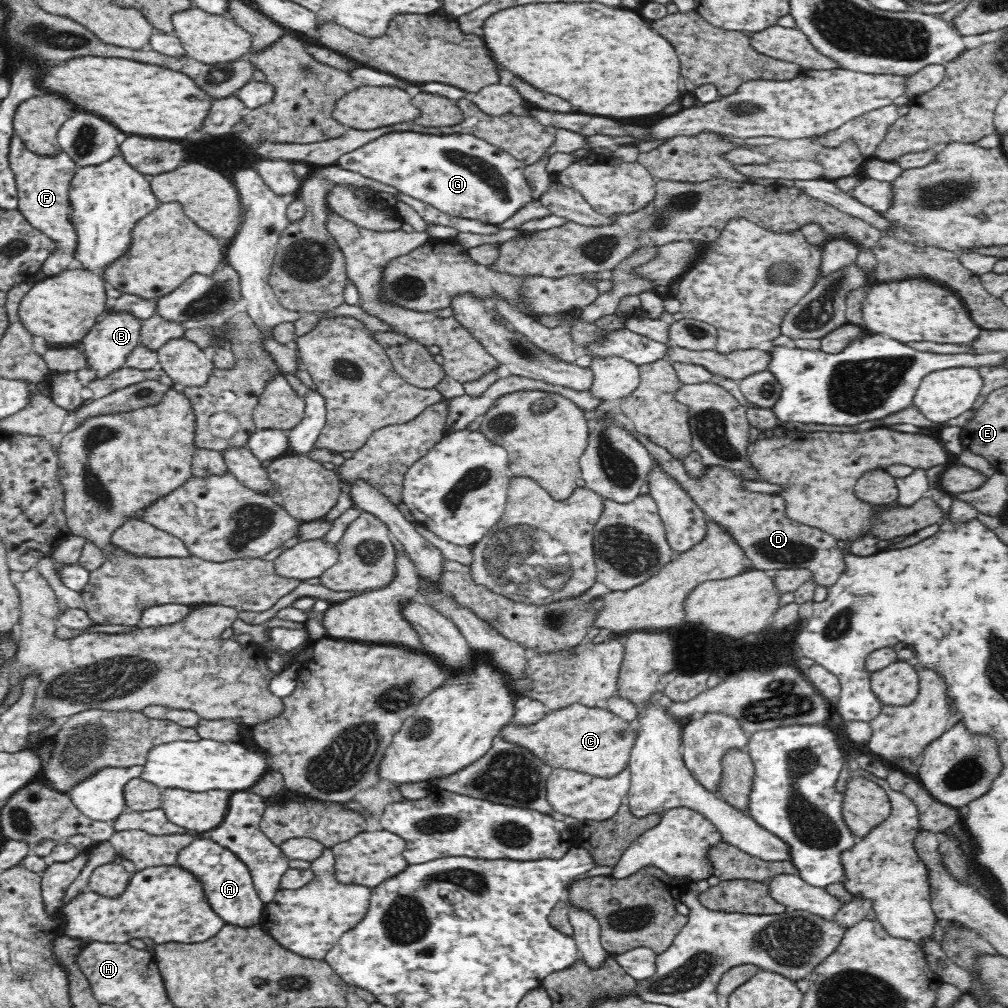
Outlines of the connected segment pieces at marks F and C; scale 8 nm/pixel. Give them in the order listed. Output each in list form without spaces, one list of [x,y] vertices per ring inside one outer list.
[[[16,134],[11,140],[8,158],[17,184],[17,209],[32,228],[44,233],[54,245],[52,252],[42,264],[43,274],[52,277],[76,266],[73,255],[76,251],[76,231],[70,222],[69,192],[78,165],[64,151],[51,157],[34,154]]]
[[[576,703],[548,714],[536,724],[522,727],[516,721],[510,721],[502,730],[501,736],[508,742],[515,742],[536,757],[544,760],[552,769],[567,769],[598,778],[616,778],[624,770],[629,770],[631,750],[636,742],[638,728],[635,723],[628,726],[627,722],[608,709],[589,707]]]

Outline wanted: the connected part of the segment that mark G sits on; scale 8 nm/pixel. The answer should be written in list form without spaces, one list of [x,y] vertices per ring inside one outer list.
[[[410,131],[393,132],[375,138],[371,143],[342,155],[337,164],[344,170],[357,172],[362,176],[394,187],[396,191],[403,192],[446,214],[479,220],[486,224],[499,226],[534,199],[532,188],[524,176],[524,168],[526,168],[524,162],[472,134],[436,136]]]

